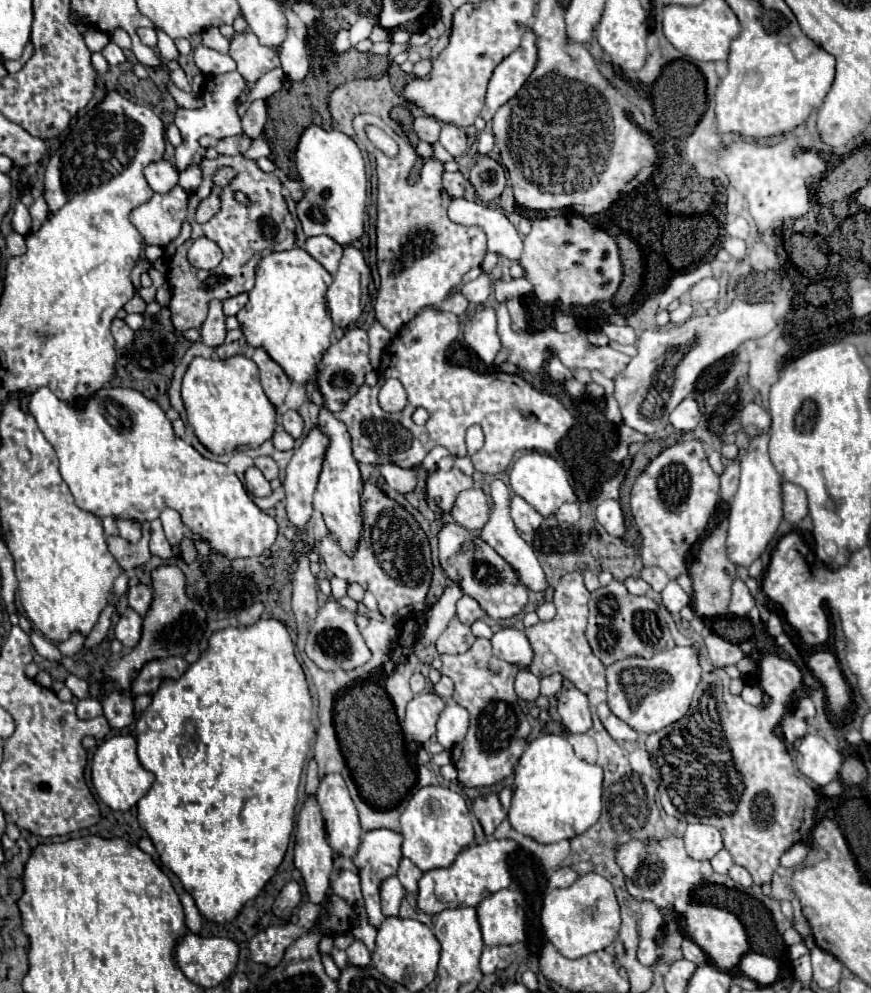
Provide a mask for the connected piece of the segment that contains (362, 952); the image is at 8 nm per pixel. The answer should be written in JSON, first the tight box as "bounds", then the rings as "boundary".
{"bounds":[347,940,371,966],"boundary":[[[355,940],[347,948],[347,956],[349,956],[349,964],[353,964],[353,966],[369,966],[371,964],[371,954],[367,952],[365,944],[359,940]]]}

